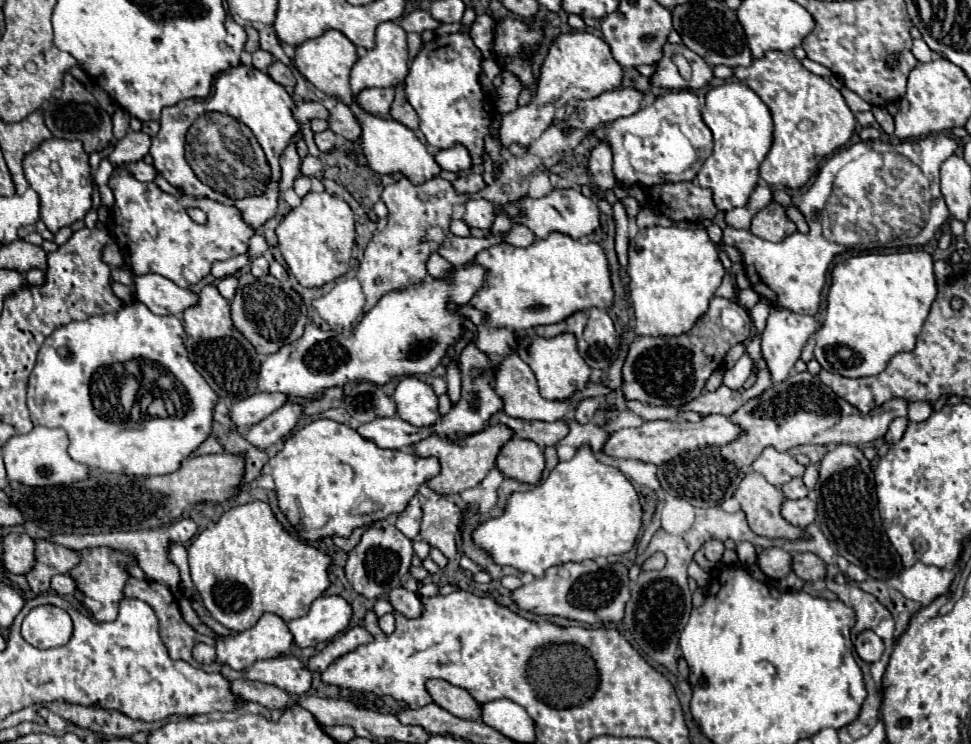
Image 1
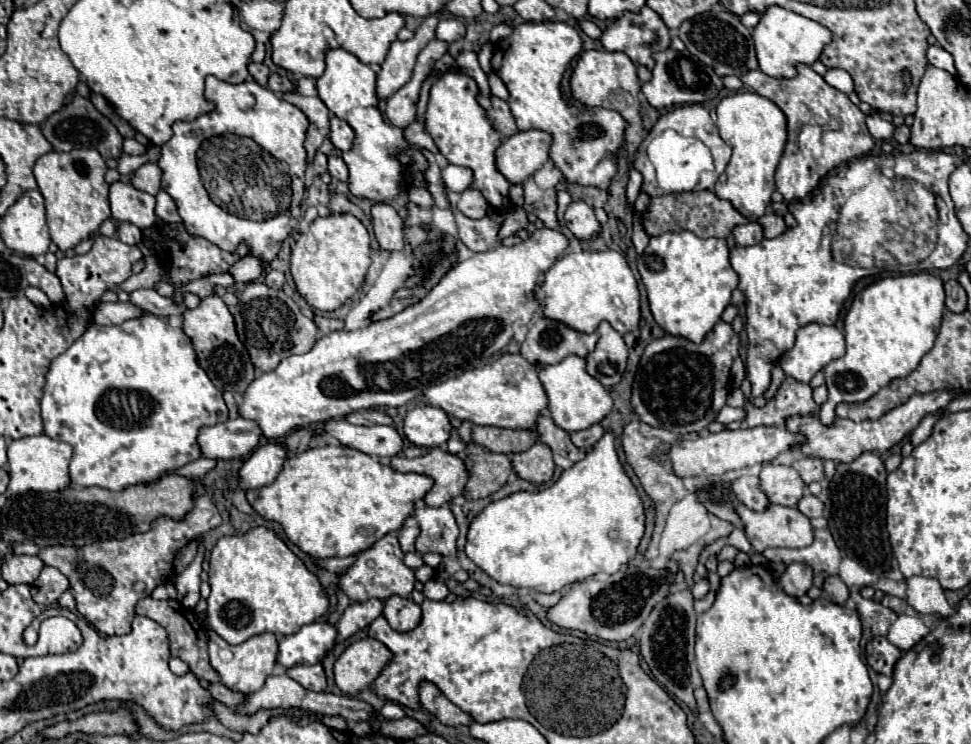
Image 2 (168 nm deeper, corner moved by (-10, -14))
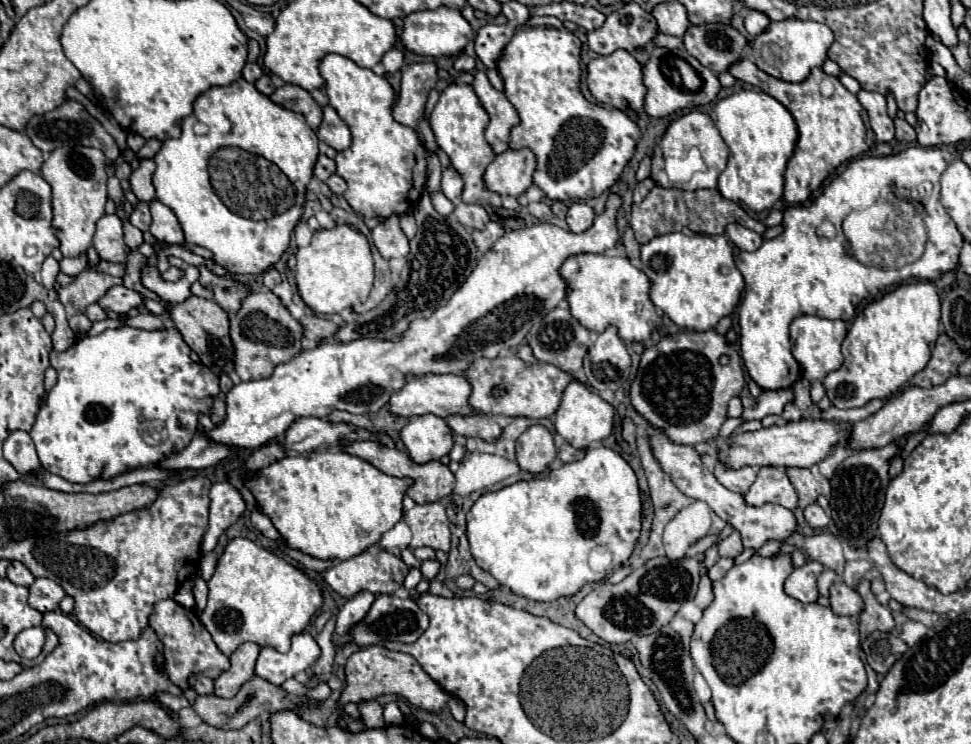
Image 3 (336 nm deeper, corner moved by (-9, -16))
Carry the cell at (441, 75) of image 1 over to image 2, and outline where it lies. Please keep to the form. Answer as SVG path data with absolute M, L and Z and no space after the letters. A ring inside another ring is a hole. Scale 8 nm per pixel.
M448 70L436 78L430 88L428 108L426 108L426 128L438 146L440 154L456 166L466 166L474 172L474 188L478 188L488 200L490 208L508 208L508 188L510 182L496 168L496 150L502 144L502 136L494 130L486 116L486 110L478 104L478 86L474 78L460 70Z

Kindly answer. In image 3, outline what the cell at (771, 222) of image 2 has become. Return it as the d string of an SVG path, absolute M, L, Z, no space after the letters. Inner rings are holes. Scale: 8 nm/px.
M655 186L641 204L635 204L631 210L631 228L635 232L635 240L639 244L647 244L655 236L663 236L669 232L677 232L683 226L691 228L699 234L723 234L729 222L739 222L741 226L755 230L759 234L765 232L765 224L753 220L739 204L725 200L719 190L679 190L679 188L663 188Z

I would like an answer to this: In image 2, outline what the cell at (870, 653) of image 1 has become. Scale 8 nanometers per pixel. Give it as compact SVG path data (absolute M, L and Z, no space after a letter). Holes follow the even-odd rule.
M872 638L866 644L866 662L868 662L868 666L874 672L884 674L884 676L892 676L894 664L898 662L900 654L902 652L894 644L890 644L886 638Z

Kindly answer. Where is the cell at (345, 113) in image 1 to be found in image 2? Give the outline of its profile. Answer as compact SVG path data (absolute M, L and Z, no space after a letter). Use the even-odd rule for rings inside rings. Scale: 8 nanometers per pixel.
M332 116L330 118L330 140L338 150L346 152L354 144L354 130L350 128L348 122L342 122L340 118Z

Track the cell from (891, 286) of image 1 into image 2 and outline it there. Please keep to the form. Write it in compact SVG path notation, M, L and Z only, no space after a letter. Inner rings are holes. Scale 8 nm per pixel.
M930 272L880 278L862 288L846 316L846 354L824 366L828 402L822 406L822 420L830 422L840 402L864 402L894 378L906 378L934 346L944 312L942 280Z

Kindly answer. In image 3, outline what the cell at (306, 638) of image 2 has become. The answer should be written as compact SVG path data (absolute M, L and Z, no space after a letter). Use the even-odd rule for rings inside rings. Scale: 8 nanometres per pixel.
M297 634L293 636L291 650L281 654L273 648L261 648L257 666L255 666L255 676L281 686L285 680L293 678L299 672L305 672L313 662L319 658L321 650L315 642L313 636L309 634Z

